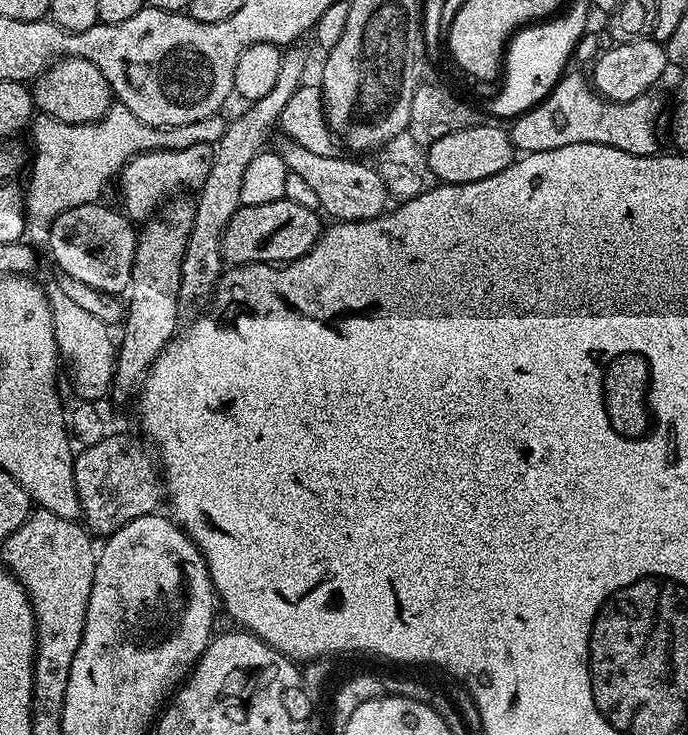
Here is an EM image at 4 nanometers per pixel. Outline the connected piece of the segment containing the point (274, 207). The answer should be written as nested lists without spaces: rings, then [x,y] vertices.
[[[282,199],[262,202],[262,206],[241,206],[230,218],[224,231],[222,251],[229,265],[289,264],[302,258],[318,242],[322,216],[317,209],[298,206],[298,202]]]

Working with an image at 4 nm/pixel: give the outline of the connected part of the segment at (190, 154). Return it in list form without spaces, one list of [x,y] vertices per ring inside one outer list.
[[[195,144],[186,146],[184,150],[172,150],[165,146],[155,148],[153,152],[140,152],[130,158],[118,173],[124,215],[133,222],[147,222],[161,211],[165,202],[183,193],[180,192],[183,188],[199,189],[214,162],[213,149],[211,144]]]

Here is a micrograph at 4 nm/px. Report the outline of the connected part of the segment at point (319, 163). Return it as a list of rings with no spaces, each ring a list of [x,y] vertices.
[[[281,135],[279,139],[278,151],[282,162],[286,162],[289,172],[299,174],[316,191],[320,203],[319,211],[325,217],[332,216],[328,218],[339,222],[369,220],[375,216],[384,215],[389,207],[390,193],[375,167],[371,168],[370,165],[363,164],[360,161],[363,159],[349,158],[347,155],[344,157],[339,154],[330,156],[313,154],[311,150],[306,150],[306,146],[298,146],[298,142],[294,142],[289,136]]]

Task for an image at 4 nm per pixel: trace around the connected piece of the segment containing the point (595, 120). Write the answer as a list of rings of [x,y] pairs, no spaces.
[[[565,74],[539,104],[515,117],[513,124],[516,125],[510,128],[512,144],[524,154],[571,144],[605,144],[635,156],[657,155],[656,123],[660,120],[664,100],[656,95],[647,92],[630,102],[619,104],[597,94],[587,75]]]

